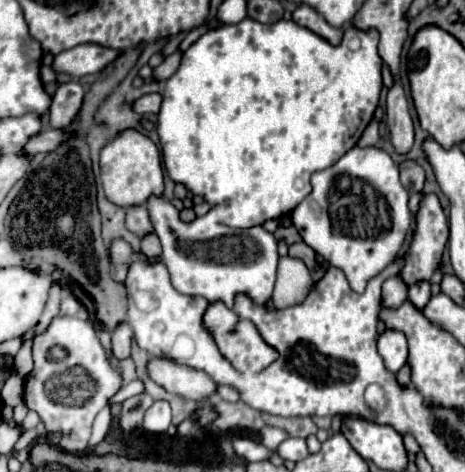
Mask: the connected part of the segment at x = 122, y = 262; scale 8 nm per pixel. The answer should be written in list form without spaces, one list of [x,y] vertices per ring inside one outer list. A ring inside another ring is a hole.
[[[114,240],[114,242],[112,242],[112,248],[110,248],[110,254],[112,254],[112,260],[114,260],[114,264],[116,264],[116,274],[114,274],[114,278],[116,278],[116,282],[124,282],[126,272],[128,272],[128,266],[130,266],[134,260],[138,260],[140,256],[134,254],[132,248],[130,248],[130,244],[124,242],[124,240]]]

